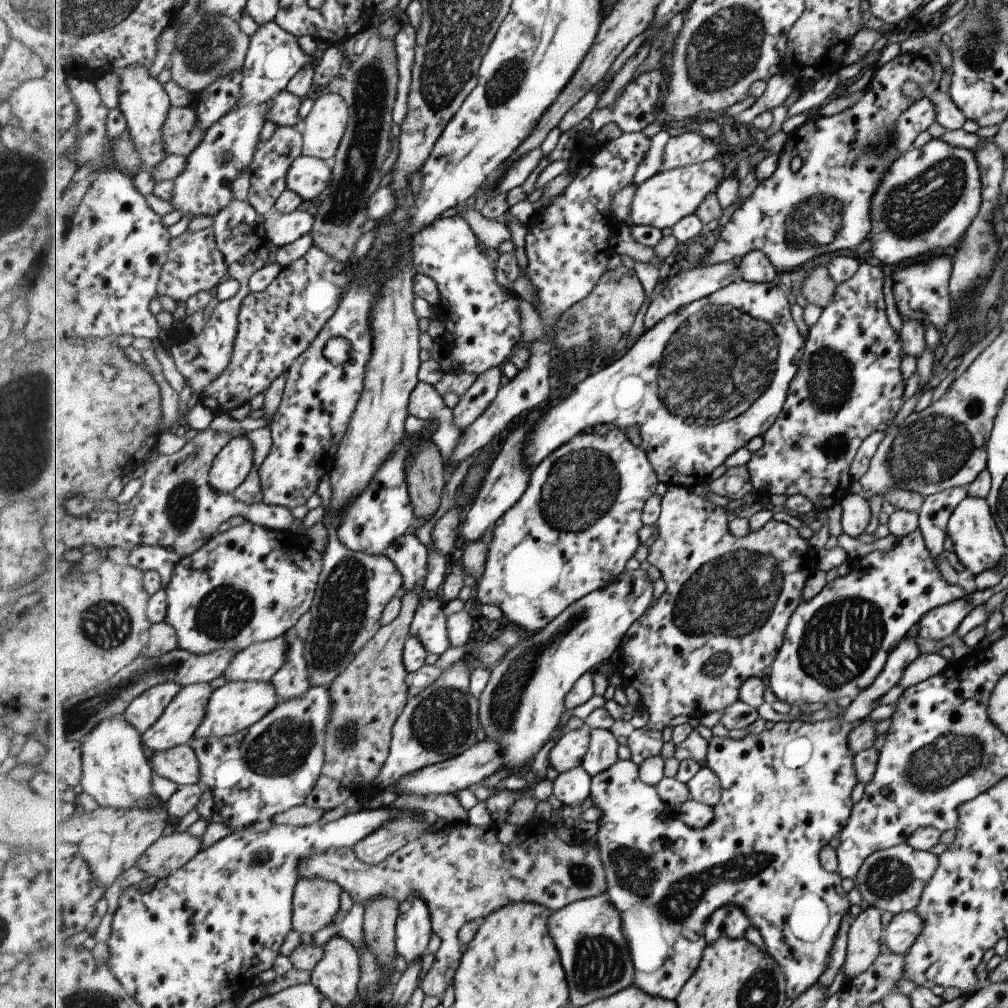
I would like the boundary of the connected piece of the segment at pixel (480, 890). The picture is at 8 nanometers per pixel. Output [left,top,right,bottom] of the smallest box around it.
[300,819,607,996]

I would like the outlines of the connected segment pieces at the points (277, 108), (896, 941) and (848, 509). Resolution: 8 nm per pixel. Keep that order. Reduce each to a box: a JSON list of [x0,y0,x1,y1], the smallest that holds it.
[[265,89,303,128],[883,911,921,954],[839,493,872,538]]

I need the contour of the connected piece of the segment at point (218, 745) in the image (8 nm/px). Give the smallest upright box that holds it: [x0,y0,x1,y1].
[190,686,333,832]

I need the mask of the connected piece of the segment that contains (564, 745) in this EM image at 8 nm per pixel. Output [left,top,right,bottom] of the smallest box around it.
[549,725,591,773]

